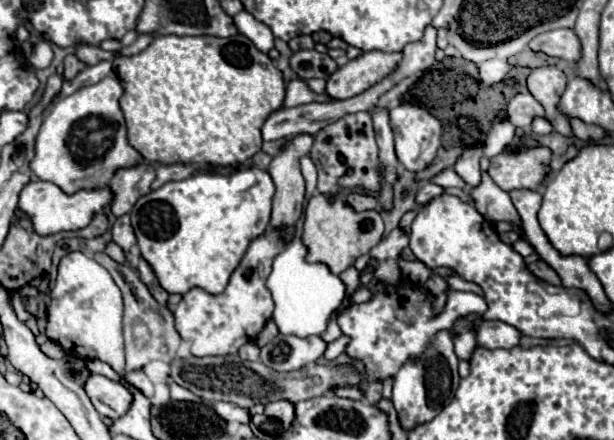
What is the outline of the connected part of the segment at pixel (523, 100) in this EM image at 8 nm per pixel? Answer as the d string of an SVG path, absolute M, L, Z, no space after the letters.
M518 92L508 102L508 118L518 128L528 128L536 118L546 116L544 106L530 94L530 92Z

